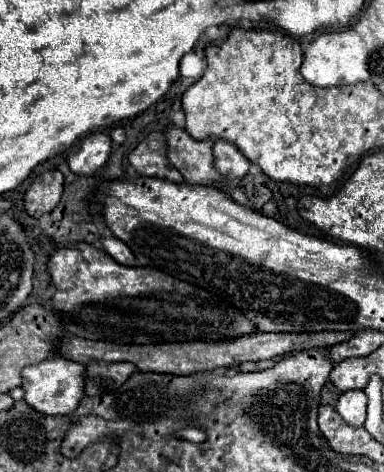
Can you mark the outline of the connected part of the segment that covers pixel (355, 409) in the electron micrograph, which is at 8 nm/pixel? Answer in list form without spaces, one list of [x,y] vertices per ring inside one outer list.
[[[345,391],[341,393],[335,409],[347,425],[363,427],[367,411],[367,395],[363,391]]]

